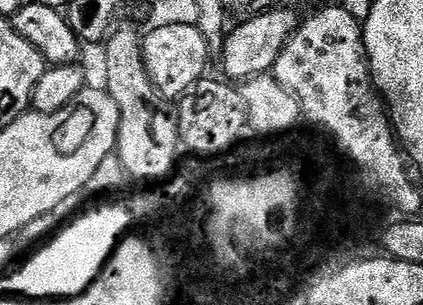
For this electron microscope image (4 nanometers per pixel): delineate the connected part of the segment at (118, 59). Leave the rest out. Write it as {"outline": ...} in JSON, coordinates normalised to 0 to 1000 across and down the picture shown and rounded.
{"outline":[[[286,85],[255,121],[246,164],[246,223],[255,233],[251,292],[286,374],[270,498],[284,515],[284,538],[305,580],[312,574],[322,590],[378,590],[414,544],[416,495],[430,485],[416,370],[400,331],[359,279],[340,213],[333,108]]]}

